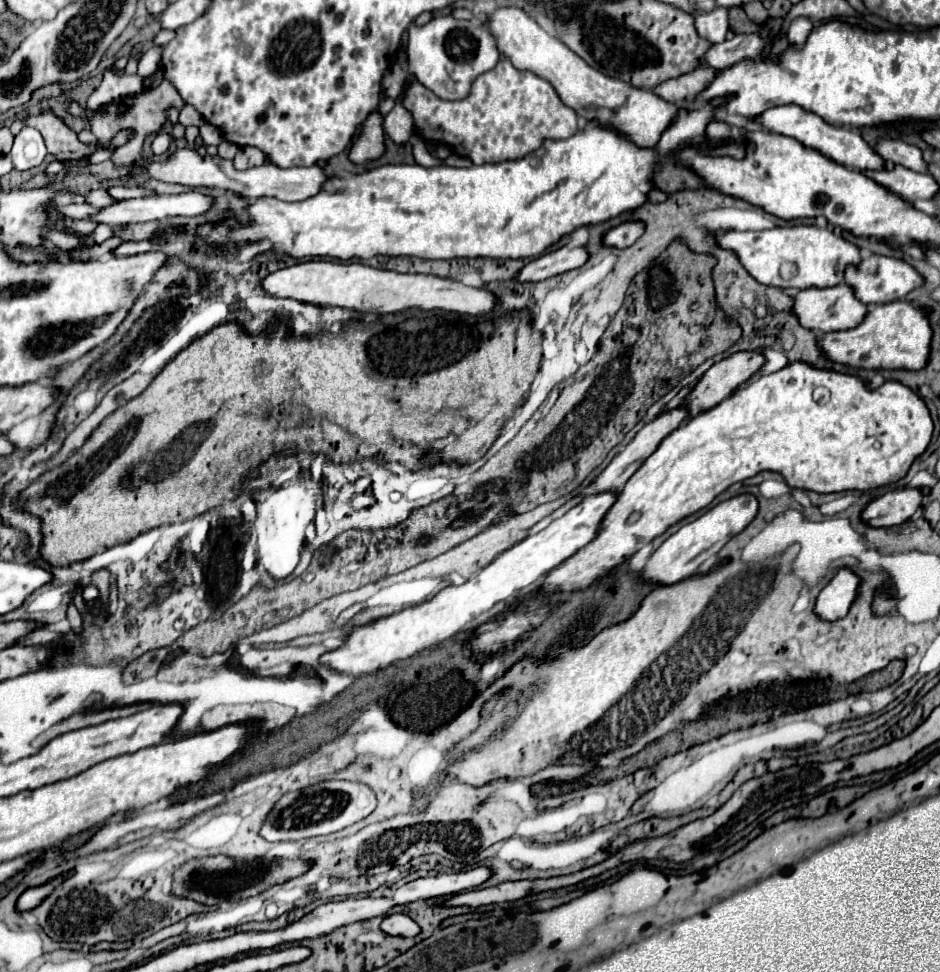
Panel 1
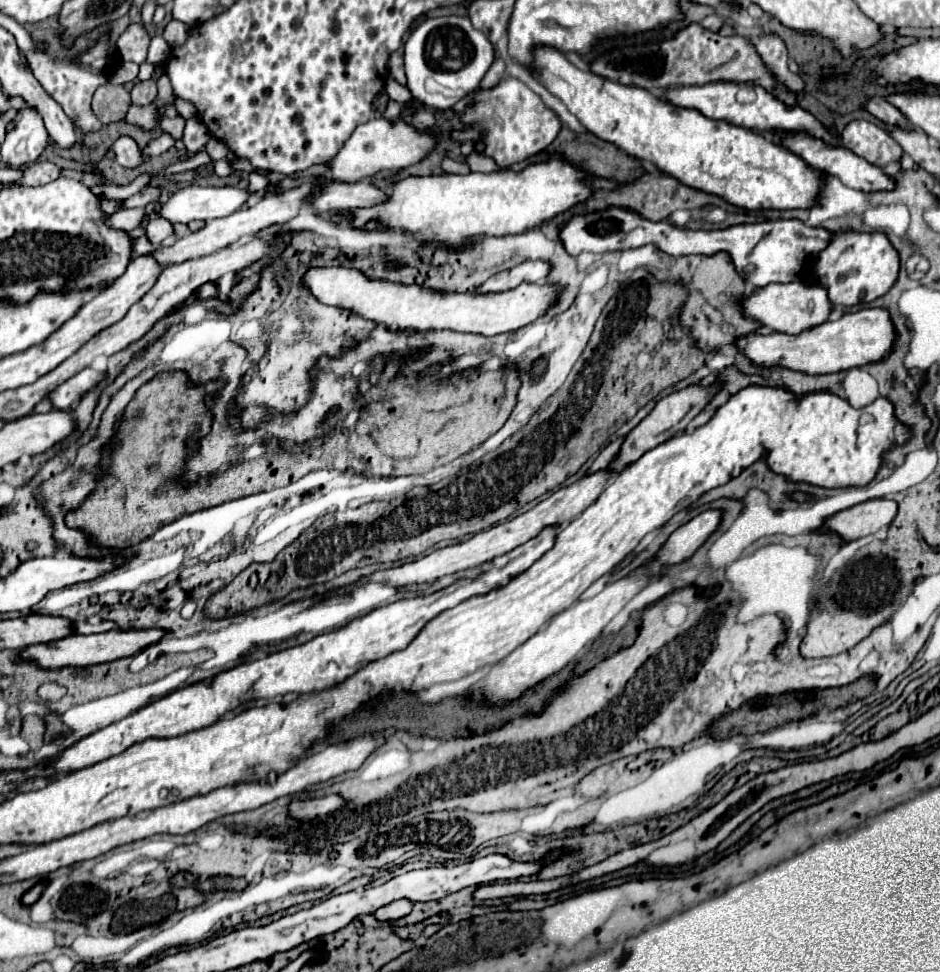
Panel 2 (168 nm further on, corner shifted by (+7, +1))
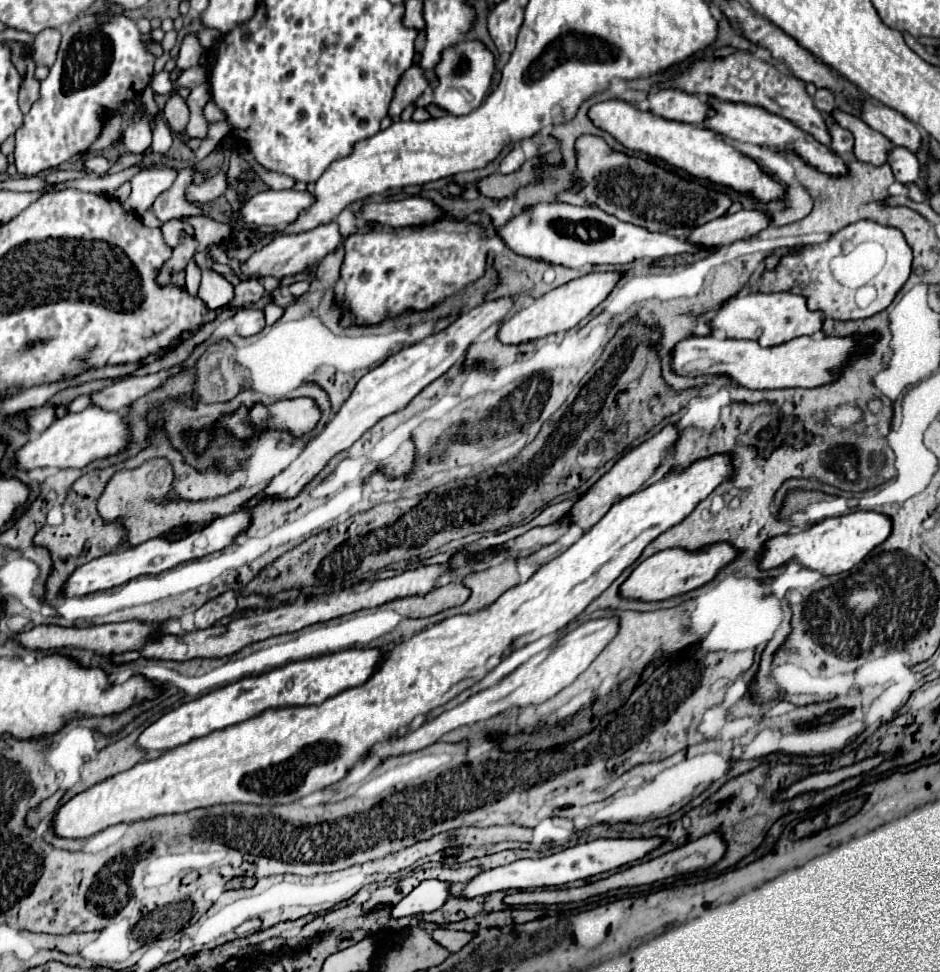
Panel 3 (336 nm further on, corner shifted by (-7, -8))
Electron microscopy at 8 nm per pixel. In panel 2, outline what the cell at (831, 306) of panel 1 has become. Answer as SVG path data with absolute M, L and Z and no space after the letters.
M807 281L769 283L761 291L755 291L753 295L749 295L749 299L745 299L743 307L745 307L743 309L745 317L761 321L763 327L767 327L771 331L789 333L789 335L797 335L801 331L823 325L833 311L827 289L821 287L819 283L807 283Z

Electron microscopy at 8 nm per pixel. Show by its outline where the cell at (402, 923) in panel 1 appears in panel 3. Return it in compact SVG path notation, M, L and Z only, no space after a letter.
M423 880L399 904L393 906L391 916L403 918L403 916L433 912L451 898L449 888L451 888L451 882L445 882L445 880Z

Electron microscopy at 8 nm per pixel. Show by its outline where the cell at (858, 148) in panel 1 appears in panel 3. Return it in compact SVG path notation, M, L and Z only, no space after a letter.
M661 88L649 94L647 100L649 100L649 110L653 116L675 120L675 122L701 124L703 116L711 112L711 108L707 108L707 102L699 100L699 96L673 90L673 88Z

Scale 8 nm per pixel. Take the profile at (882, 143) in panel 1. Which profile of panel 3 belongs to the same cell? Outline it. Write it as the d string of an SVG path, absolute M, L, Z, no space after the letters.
M835 108L831 112L831 118L841 128L847 128L847 130L853 132L853 136L855 136L855 150L853 150L853 154L855 154L857 160L869 162L873 166L881 166L881 164L887 162L887 152L893 146L883 134L875 132L863 120L859 120L857 116L847 114L847 112L839 110L839 108Z

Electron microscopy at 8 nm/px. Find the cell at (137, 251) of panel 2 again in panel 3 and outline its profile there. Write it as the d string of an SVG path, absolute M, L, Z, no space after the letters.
M213 262L211 268L213 268L213 270L215 270L217 273L221 274L233 286L236 286L239 284L239 282L241 282L241 280L234 274L231 267L228 265Z

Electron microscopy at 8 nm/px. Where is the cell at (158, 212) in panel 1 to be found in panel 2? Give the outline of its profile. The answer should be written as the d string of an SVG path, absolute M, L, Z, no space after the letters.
M187 185L177 189L167 203L159 211L145 213L145 219L165 217L171 223L189 223L195 219L211 221L217 217L225 217L243 207L249 199L247 189L237 187L201 187Z

